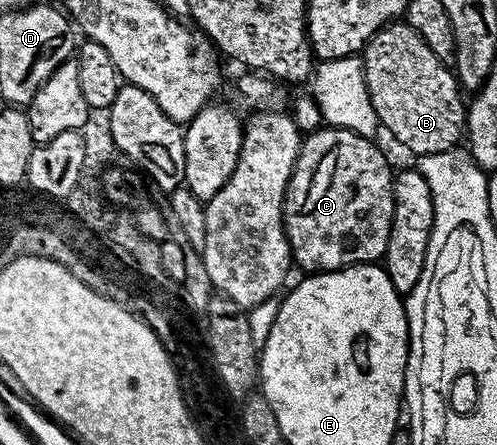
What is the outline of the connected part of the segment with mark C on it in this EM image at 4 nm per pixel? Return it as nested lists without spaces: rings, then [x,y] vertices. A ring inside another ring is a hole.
[[[322,127],[316,133],[311,133],[302,138],[299,147],[299,158],[295,164],[295,170],[291,176],[291,182],[287,184],[287,197],[283,201],[283,230],[287,236],[287,242],[291,248],[291,260],[296,266],[299,265],[308,274],[325,273],[332,269],[345,269],[348,265],[365,265],[375,263],[383,256],[389,243],[389,231],[393,223],[393,168],[387,162],[387,157],[374,145],[371,137],[363,137],[360,133],[354,133],[348,129],[336,129],[334,127]]]

